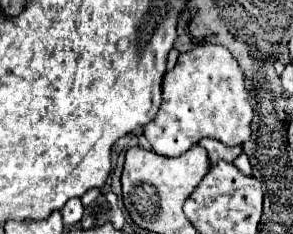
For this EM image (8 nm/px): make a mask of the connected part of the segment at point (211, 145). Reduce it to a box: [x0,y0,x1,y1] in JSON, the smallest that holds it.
[199,138,243,164]

